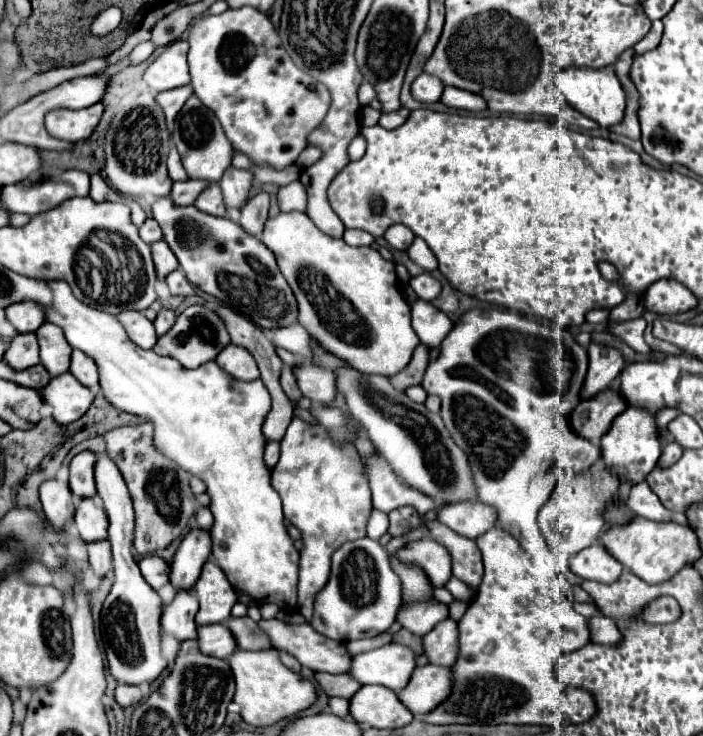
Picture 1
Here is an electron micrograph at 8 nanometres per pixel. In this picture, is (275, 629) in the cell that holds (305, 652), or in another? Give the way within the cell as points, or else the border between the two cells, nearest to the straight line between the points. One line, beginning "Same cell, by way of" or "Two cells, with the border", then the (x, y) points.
Same cell, by way of (300, 652)

